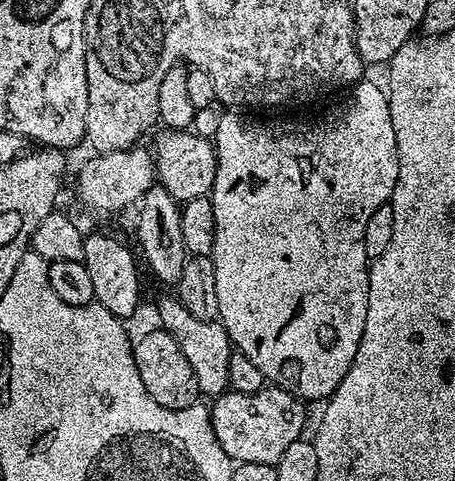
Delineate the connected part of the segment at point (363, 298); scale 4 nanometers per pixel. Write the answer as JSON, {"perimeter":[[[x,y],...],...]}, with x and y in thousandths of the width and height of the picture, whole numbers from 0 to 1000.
{"perimeter":[[[791,166],[769,189],[763,222],[738,245],[719,245],[686,266],[675,254],[567,254],[560,245],[532,245],[525,233],[490,233],[473,262],[468,293],[477,324],[477,366],[464,385],[462,414],[473,459],[473,505],[462,524],[477,574],[479,667],[508,701],[508,717],[538,732],[574,782],[593,800],[613,802],[668,838],[708,838],[758,790],[758,773],[785,740],[793,699],[802,690],[802,657],[811,649],[811,538],[802,524],[802,466],[829,432],[853,426],[877,364],[873,283],[855,241],[853,189],[824,170]]]}

